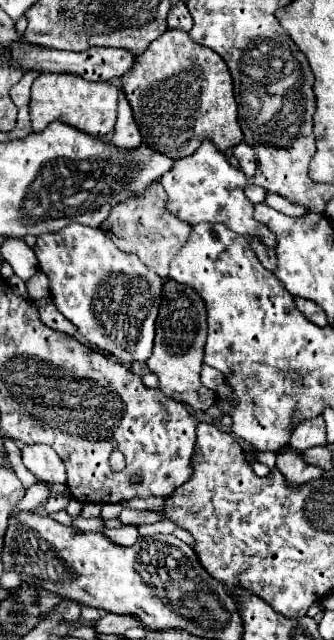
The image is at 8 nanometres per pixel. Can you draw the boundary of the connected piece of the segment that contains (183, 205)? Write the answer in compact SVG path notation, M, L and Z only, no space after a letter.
M204 139L200 149L190 155L190 157L182 157L174 163L174 167L162 175L160 183L164 185L166 193L168 193L168 203L166 209L170 213L174 213L176 217L180 217L186 223L222 223L228 229L236 231L238 235L244 237L260 237L260 241L266 247L276 247L276 239L272 233L268 233L268 229L264 225L260 225L254 219L254 205L246 199L244 189L248 185L246 175L242 173L242 169L236 169L228 163L228 159L224 157L222 151L216 149L216 145L210 139Z

